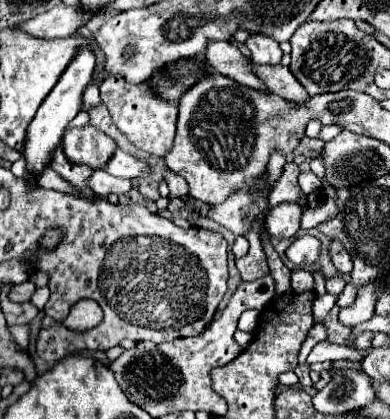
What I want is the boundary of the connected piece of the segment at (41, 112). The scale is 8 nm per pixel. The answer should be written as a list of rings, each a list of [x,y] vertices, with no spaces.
[[[79,46],[77,54],[73,56],[73,60],[69,62],[69,66],[65,68],[65,72],[61,74],[59,82],[55,84],[55,88],[47,94],[47,98],[43,100],[43,104],[39,106],[35,118],[31,120],[29,128],[27,128],[27,142],[25,142],[25,160],[27,160],[27,170],[31,172],[41,172],[43,168],[47,168],[47,162],[51,158],[51,152],[55,150],[55,146],[61,142],[65,126],[77,116],[77,112],[81,110],[83,104],[83,92],[91,80],[95,68],[95,56],[87,46]]]

